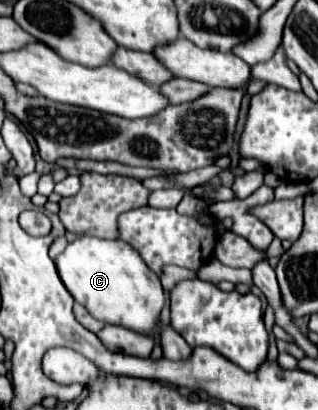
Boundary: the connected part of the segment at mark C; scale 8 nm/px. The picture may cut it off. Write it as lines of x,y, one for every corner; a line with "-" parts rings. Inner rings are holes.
80,235
58,255
56,267
70,295
84,305
94,317
112,325
126,325
138,333
152,333
164,305
160,279
144,263
140,253
122,239
100,239

